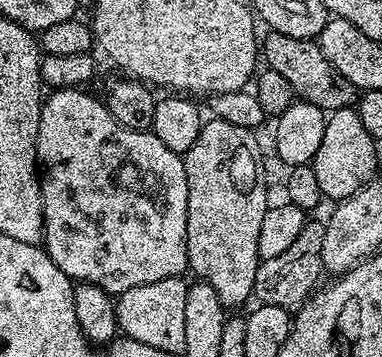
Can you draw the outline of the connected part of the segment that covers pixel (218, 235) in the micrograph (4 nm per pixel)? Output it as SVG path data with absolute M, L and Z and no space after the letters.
M209 118L204 121L199 130L199 138L195 138L195 146L183 154L185 169L187 170L187 258L189 259L188 271L194 272L196 279L202 284L211 286L219 294L219 302L227 310L237 310L240 304L245 304L253 296L255 286L255 270L261 265L261 255L259 254L259 238L261 237L261 227L263 218L271 206L269 200L269 188L265 185L265 160L261 157L261 144L257 141L258 133L252 128L243 126L231 126L231 122L223 122L216 118Z

